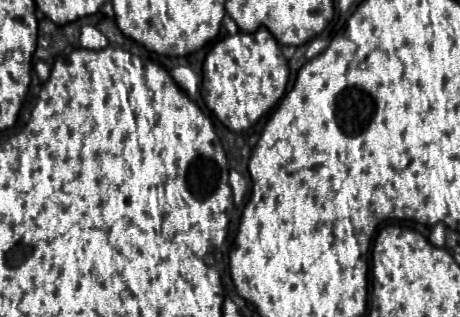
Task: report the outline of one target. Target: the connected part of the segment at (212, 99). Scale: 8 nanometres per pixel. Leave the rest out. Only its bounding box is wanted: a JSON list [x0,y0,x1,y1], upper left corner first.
[202,28,288,132]

